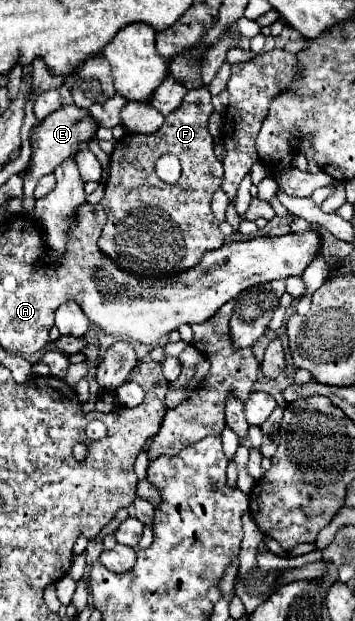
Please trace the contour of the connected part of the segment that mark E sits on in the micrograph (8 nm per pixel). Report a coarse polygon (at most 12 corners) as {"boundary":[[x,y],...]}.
{"boundary":[[75,104],[31,130],[23,215],[34,219],[35,184],[95,138],[99,122]]}

